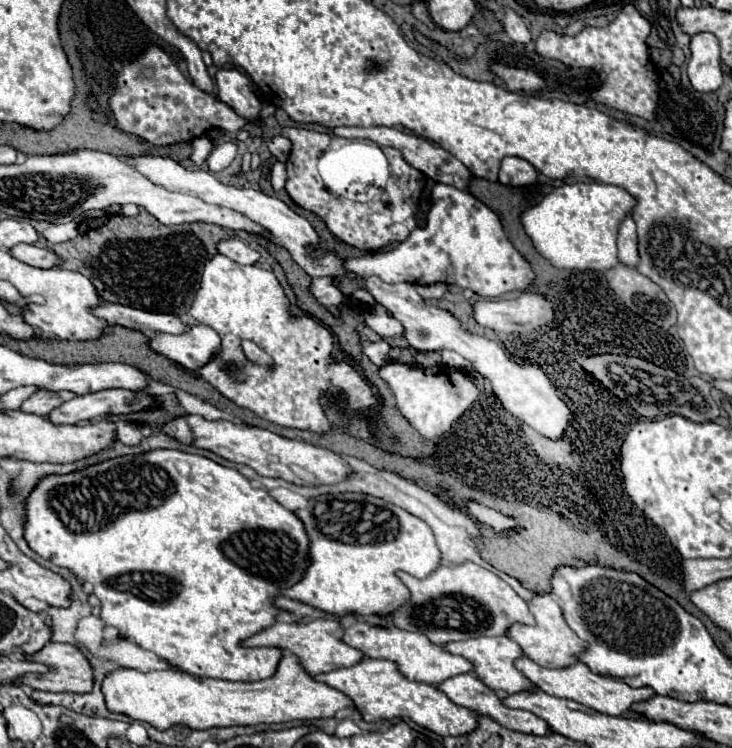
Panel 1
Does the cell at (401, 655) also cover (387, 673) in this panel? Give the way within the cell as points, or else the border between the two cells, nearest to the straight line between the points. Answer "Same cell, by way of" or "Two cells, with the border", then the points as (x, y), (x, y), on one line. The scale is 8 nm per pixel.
Two cells, with the border (363, 657), (391, 661), (396, 664), (398, 671), (406, 679), (437, 686)

